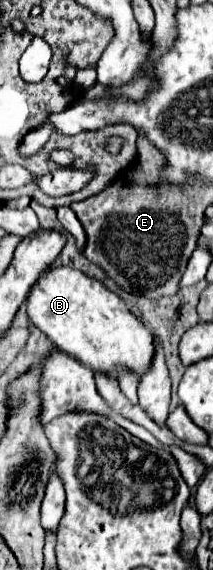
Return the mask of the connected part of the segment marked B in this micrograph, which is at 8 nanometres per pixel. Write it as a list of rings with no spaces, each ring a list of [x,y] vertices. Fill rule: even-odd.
[[[53,268],[41,274],[27,298],[31,322],[69,356],[77,358],[93,372],[105,374],[119,382],[119,372],[127,370],[139,380],[151,370],[155,356],[153,332],[129,310],[129,306],[95,278],[75,268]]]

